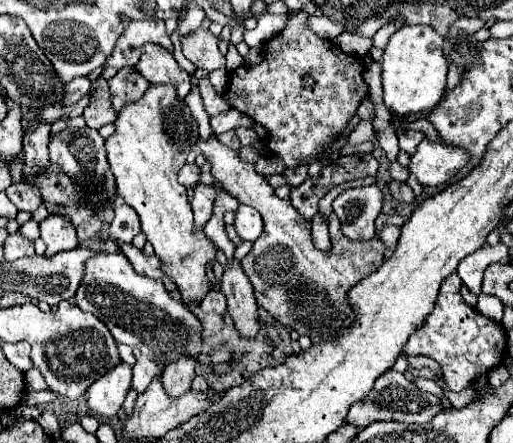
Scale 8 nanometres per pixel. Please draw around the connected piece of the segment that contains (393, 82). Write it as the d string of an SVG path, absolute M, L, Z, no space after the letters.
M404 25L390 37L382 61L382 85L384 103L394 115L408 117L412 113L432 109L440 103L448 75L448 59L442 47L444 37L426 25Z

